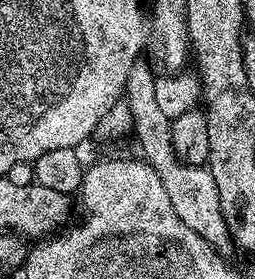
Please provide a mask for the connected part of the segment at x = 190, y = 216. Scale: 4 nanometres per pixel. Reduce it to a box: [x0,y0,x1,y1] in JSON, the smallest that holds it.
[125,59,233,255]

